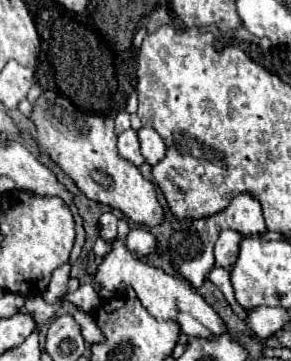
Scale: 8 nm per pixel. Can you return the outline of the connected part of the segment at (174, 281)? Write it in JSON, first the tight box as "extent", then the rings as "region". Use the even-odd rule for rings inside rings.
{"extent":[95,219,227,337],"region":[[[121,219],[119,221],[119,233],[115,239],[115,245],[111,249],[111,253],[107,257],[103,257],[97,273],[95,273],[95,281],[99,285],[99,295],[103,301],[111,299],[111,289],[125,289],[125,287],[133,287],[139,301],[143,303],[143,307],[155,317],[155,319],[173,319],[179,323],[181,331],[189,337],[213,337],[215,333],[223,333],[227,331],[223,319],[211,309],[211,305],[205,303],[205,299],[191,289],[191,285],[187,285],[185,281],[165,273],[159,267],[147,265],[145,261],[137,259],[133,253],[127,251],[125,247],[125,237],[129,233],[129,225]]]}

